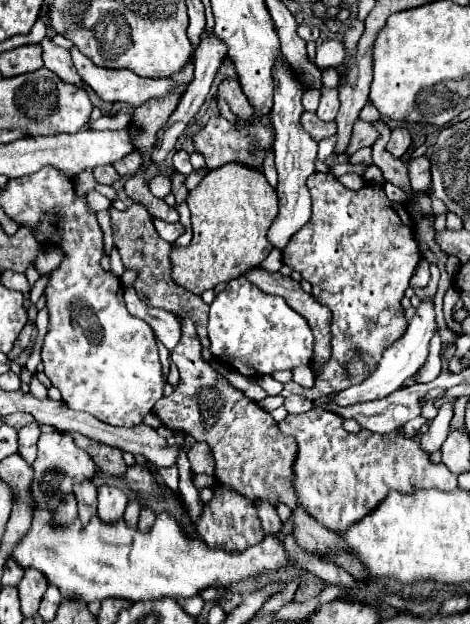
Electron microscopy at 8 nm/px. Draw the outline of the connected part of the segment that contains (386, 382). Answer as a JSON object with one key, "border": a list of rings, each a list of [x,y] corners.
{"border":[[[422,301],[422,305],[416,309],[416,315],[412,321],[408,321],[408,329],[406,333],[390,347],[386,349],[386,353],[382,355],[382,361],[378,363],[378,369],[366,379],[362,381],[360,385],[354,385],[354,387],[348,387],[344,389],[342,393],[338,395],[332,395],[332,397],[320,397],[314,401],[314,407],[324,407],[328,403],[334,403],[338,407],[346,407],[346,405],[354,405],[354,403],[362,403],[362,401],[374,401],[374,399],[382,399],[390,393],[394,393],[396,389],[402,387],[402,383],[412,377],[426,361],[428,357],[428,343],[434,335],[434,329],[436,329],[436,321],[434,321],[434,303],[432,301]]]}

